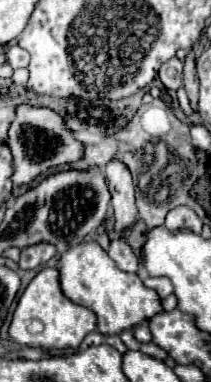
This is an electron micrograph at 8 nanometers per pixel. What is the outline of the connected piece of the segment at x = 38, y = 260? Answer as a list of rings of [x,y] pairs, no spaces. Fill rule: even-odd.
[[[34,244],[34,246],[22,250],[18,266],[20,266],[22,270],[38,268],[38,266],[46,264],[52,256],[56,256],[56,246],[52,246],[52,244]]]

